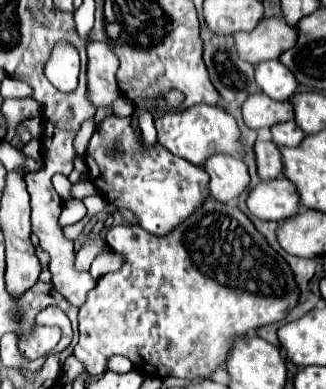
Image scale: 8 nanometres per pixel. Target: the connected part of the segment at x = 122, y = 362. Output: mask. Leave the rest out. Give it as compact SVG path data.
M113 355L113 357L107 361L107 369L116 373L127 373L133 370L133 363L131 363L127 357Z

